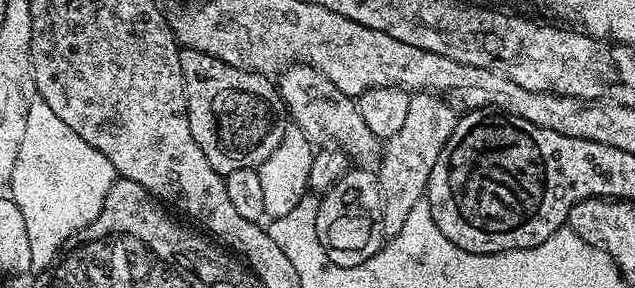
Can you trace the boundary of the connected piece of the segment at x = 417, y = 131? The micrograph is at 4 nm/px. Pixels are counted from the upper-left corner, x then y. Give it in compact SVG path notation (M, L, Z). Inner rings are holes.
M423 91L410 97L404 123L396 135L384 141L382 159L376 166L382 200L382 232L387 238L396 236L400 227L404 227L404 219L408 219L412 203L425 198L432 167L436 167L436 159L440 159L440 151L444 143L448 143L458 118L455 106L437 93Z

